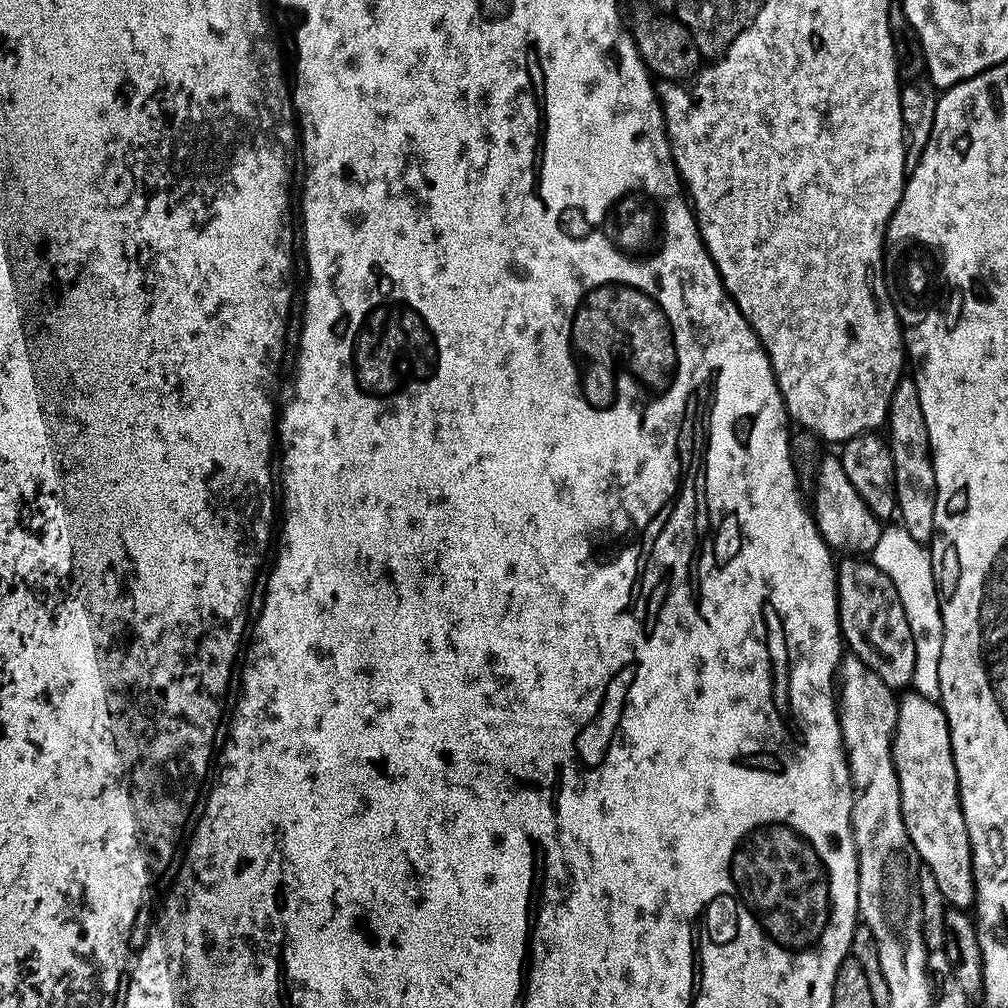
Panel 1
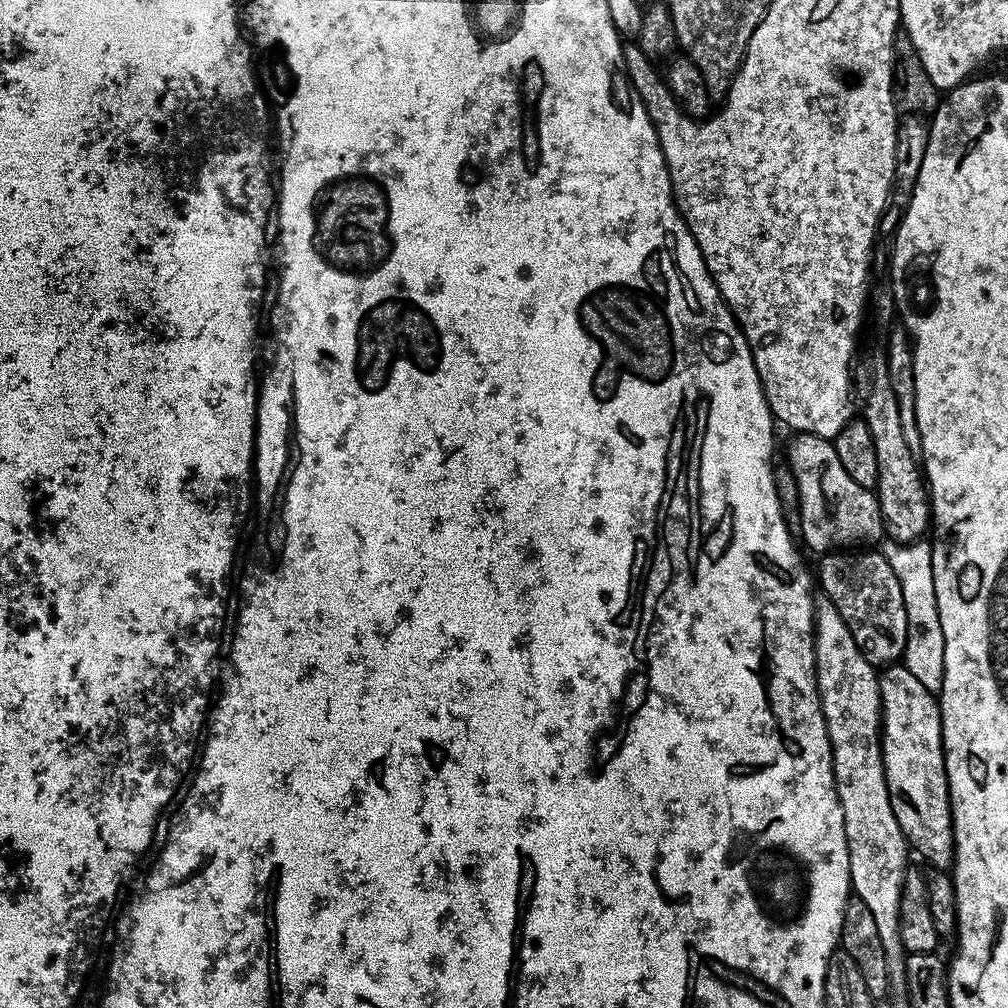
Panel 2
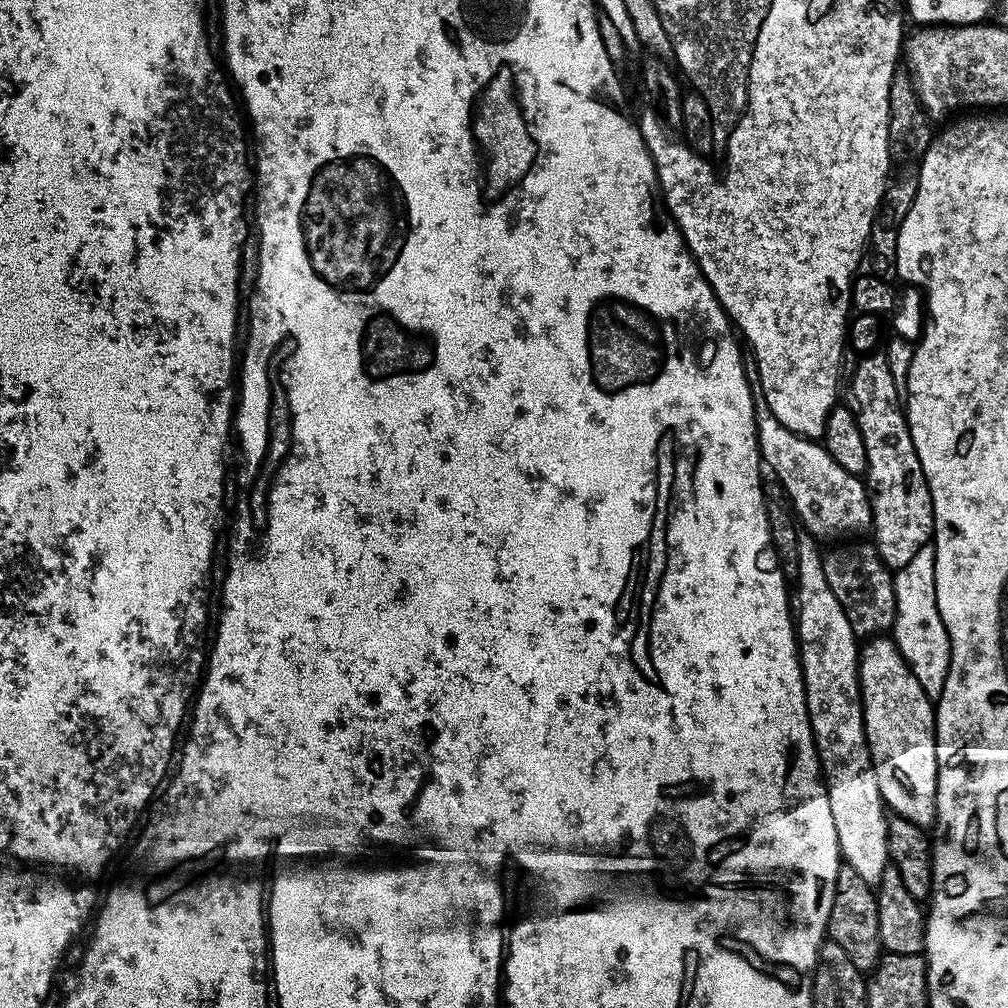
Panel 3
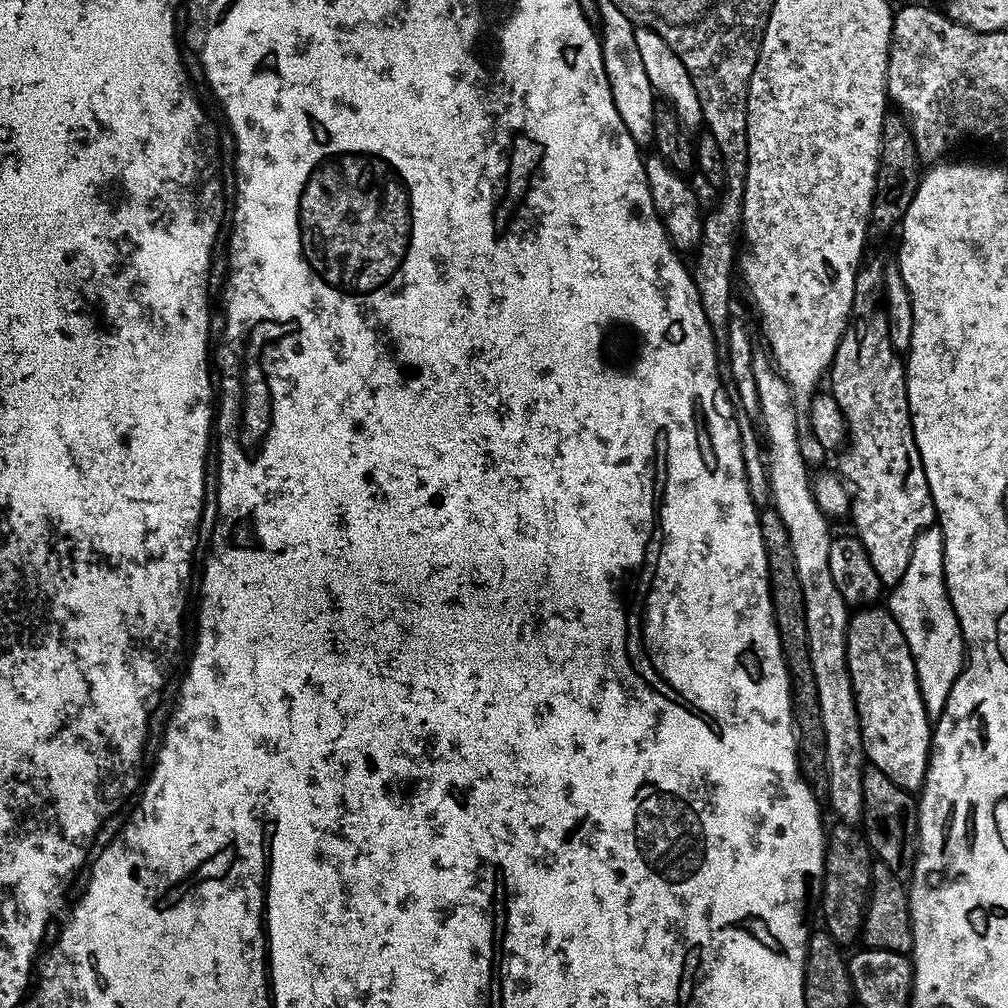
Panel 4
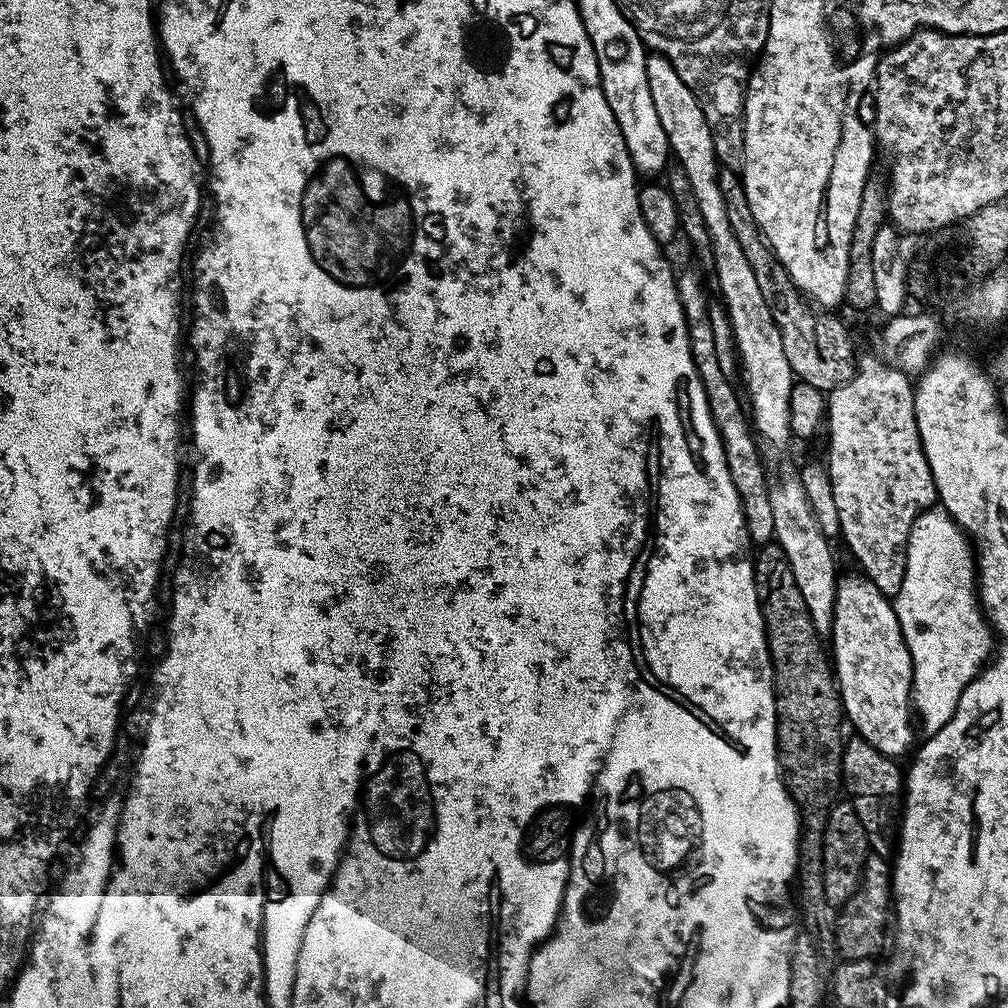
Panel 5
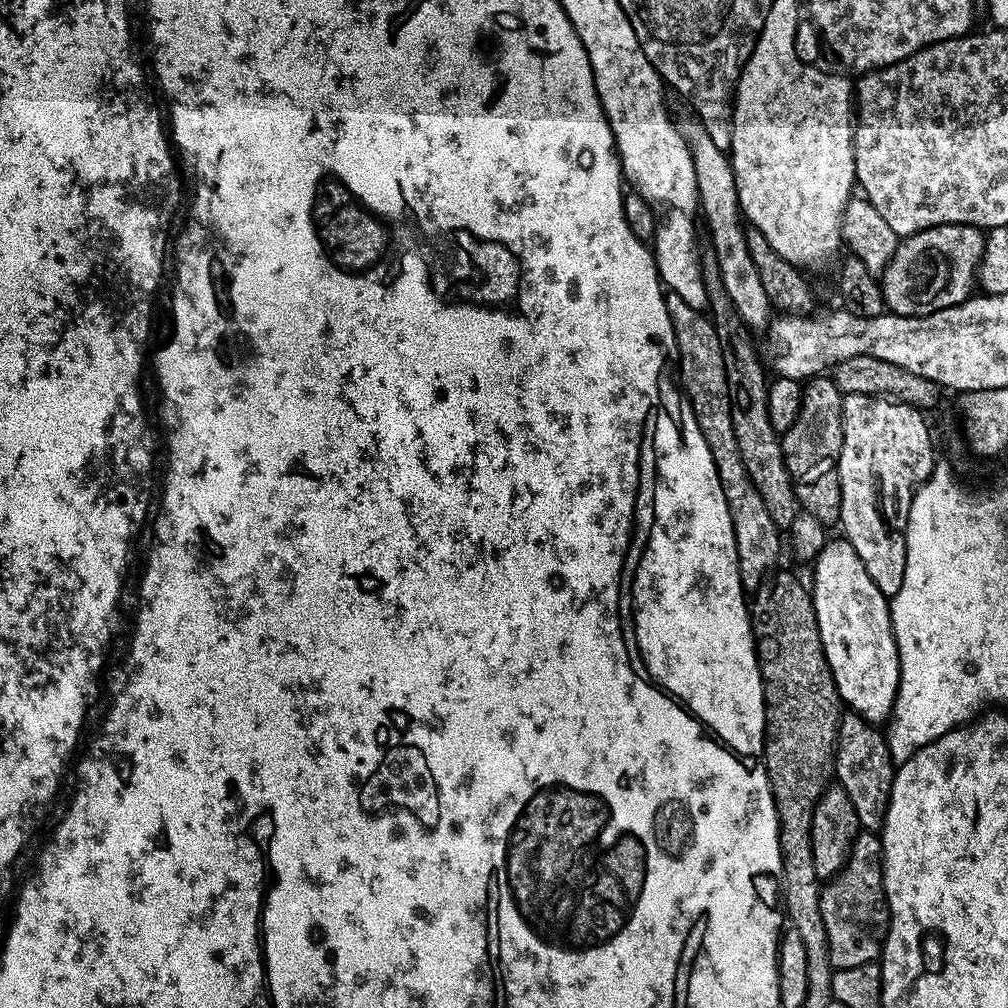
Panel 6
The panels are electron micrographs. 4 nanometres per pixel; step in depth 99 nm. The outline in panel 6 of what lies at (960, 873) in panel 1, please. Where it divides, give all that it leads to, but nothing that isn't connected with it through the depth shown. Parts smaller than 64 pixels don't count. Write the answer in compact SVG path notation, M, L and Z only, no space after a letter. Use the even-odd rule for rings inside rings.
M843 538L837 540L829 539L819 552L815 553L816 570L810 579L810 591L812 593L812 601L814 602L814 614L818 618L818 630L822 638L822 650L826 654L826 662L830 666L830 670L834 674L834 682L836 689L840 695L841 701L845 705L852 707L851 711L868 721L873 726L880 726L891 717L892 707L896 701L896 691L900 685L900 659L898 658L898 646L896 639L892 633L892 609L890 607L889 597L882 594L882 590L878 590L878 586L874 586L874 578L870 578L870 574L866 574L866 566L862 562L862 558L858 558L858 550L854 550L854 546L850 546L850 542Z

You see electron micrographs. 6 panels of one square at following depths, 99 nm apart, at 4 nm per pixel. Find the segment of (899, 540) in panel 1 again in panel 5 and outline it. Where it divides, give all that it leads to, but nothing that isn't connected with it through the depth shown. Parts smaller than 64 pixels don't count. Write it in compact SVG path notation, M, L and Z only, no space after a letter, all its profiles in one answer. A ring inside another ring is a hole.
M942 507L925 508L908 539L906 574L894 598L912 659L912 706L923 735L934 735L954 714L962 690L994 652L994 633L978 603L978 569L969 537Z

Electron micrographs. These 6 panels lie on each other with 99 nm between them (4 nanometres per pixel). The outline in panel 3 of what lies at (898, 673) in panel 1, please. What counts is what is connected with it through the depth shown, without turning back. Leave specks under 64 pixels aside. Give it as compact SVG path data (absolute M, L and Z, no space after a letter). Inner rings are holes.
M840 542L832 548L829 552L823 553L824 558L824 573L826 574L826 582L830 582L830 590L834 590L834 598L838 598L838 602L842 602L842 610L846 610L846 618L850 622L850 626L854 630L854 634L858 638L871 638L881 634L891 633L892 628L896 625L896 582L894 579L893 569L887 568L882 562L882 558L878 554L875 543L868 542L868 544L846 544L850 542Z

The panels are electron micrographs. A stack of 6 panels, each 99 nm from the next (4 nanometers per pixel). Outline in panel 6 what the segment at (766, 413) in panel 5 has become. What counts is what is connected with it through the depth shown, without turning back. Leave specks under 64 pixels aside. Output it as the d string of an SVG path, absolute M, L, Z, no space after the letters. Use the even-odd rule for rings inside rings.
M688 114L688 117L684 120L684 124L682 120L679 129L692 155L694 174L696 175L698 192L700 194L699 211L702 213L703 223L704 220L708 223L708 232L712 235L712 237L710 237L710 243L714 250L717 251L718 267L721 270L722 283L726 286L726 292L737 308L738 314L747 325L755 326L755 324L764 323L764 325L767 325L770 320L770 315L768 316L768 312L770 313L770 305L766 290L762 290L762 278L758 278L758 266L754 266L754 258L750 258L750 246L746 246L746 234L744 233L746 220L745 217L744 220L740 217L740 192L736 189L736 180L738 184L737 169L736 172L732 169L732 164L728 161L728 157L730 157L729 153L714 146L713 139L710 138L709 134L706 134L704 125L695 115Z

